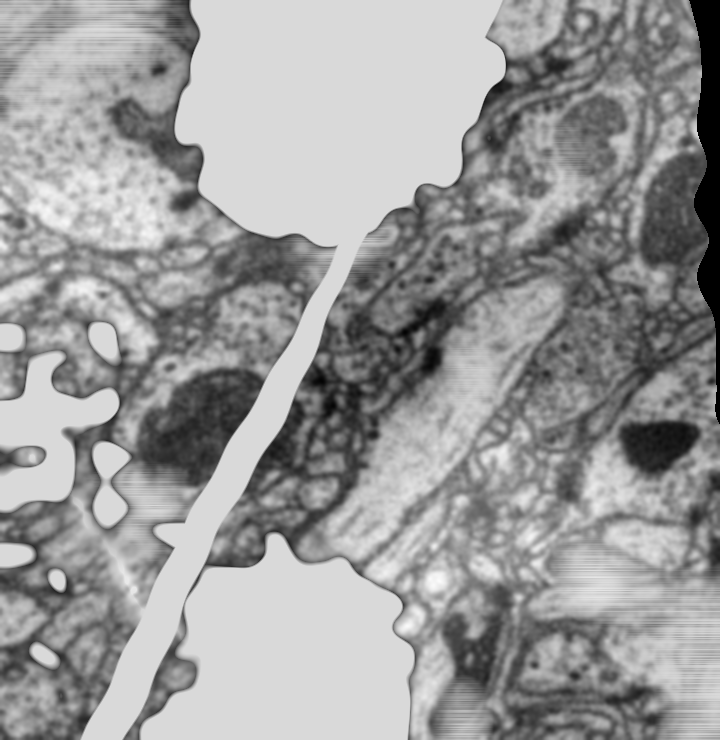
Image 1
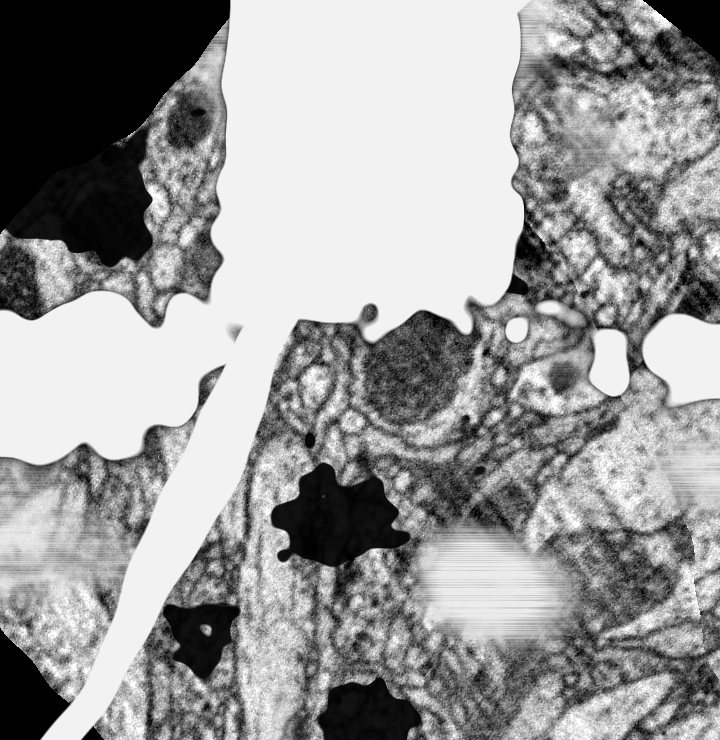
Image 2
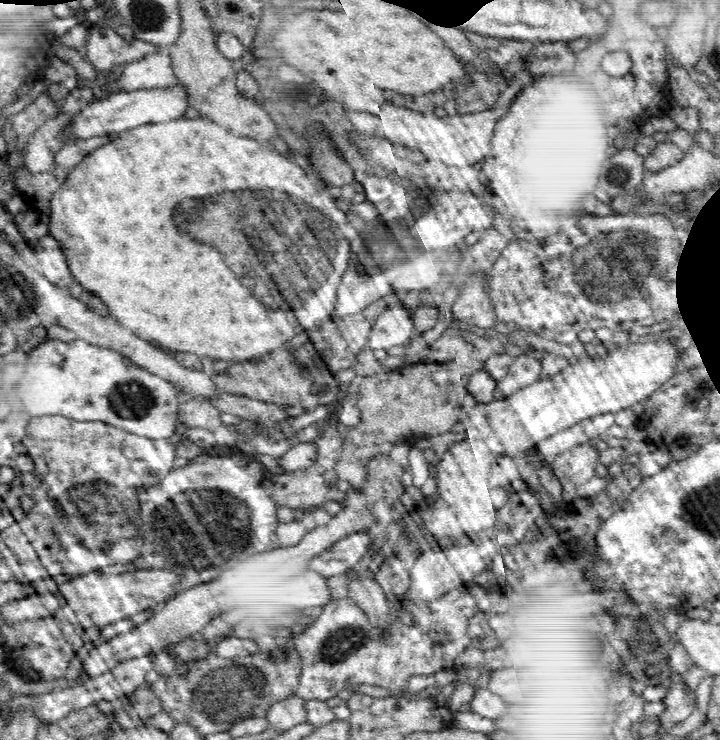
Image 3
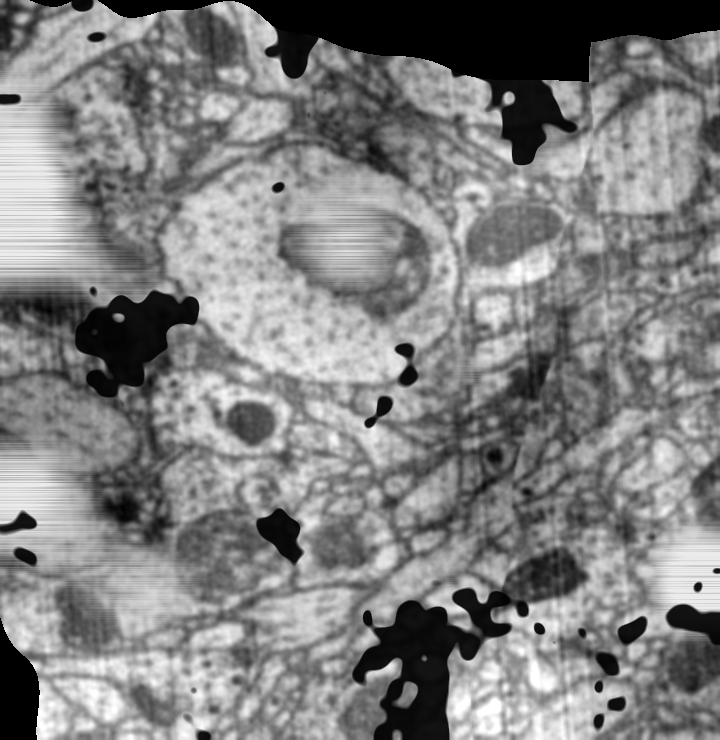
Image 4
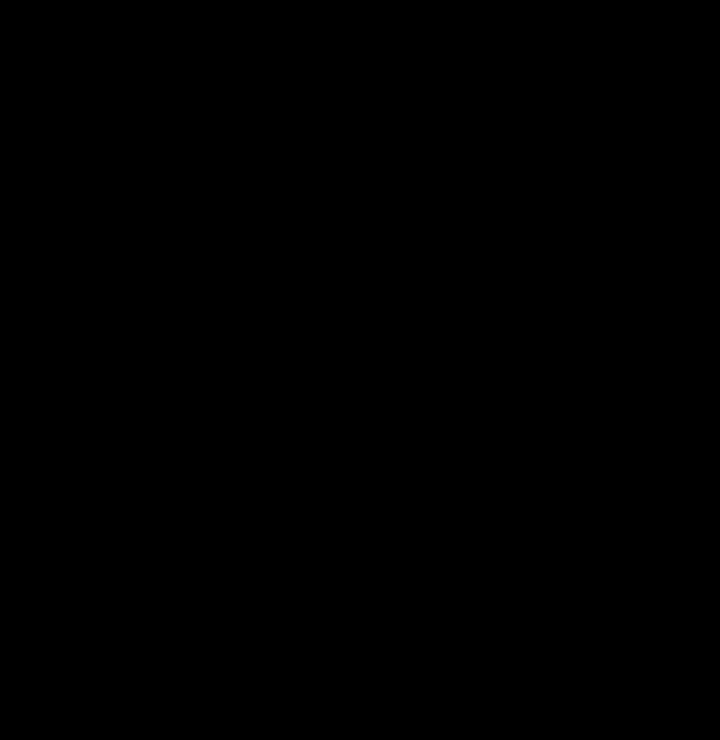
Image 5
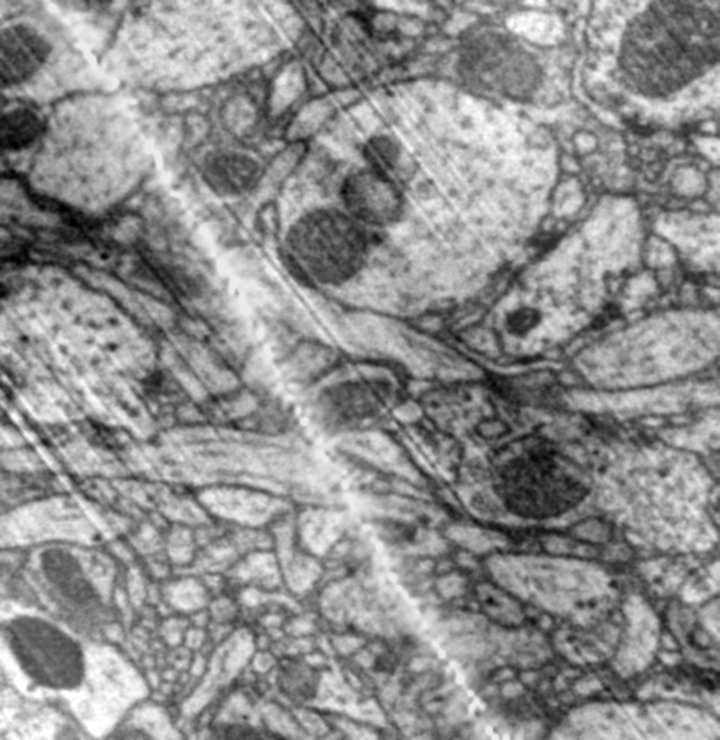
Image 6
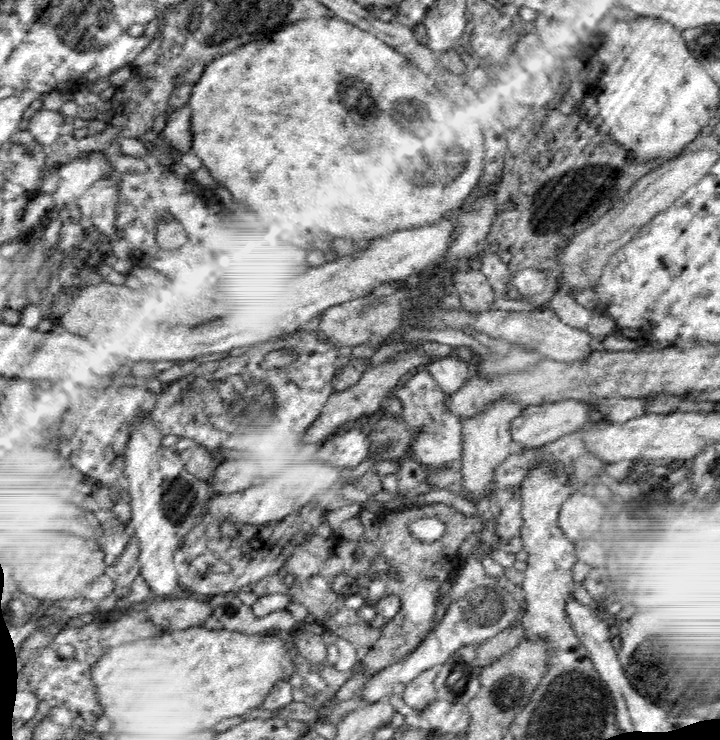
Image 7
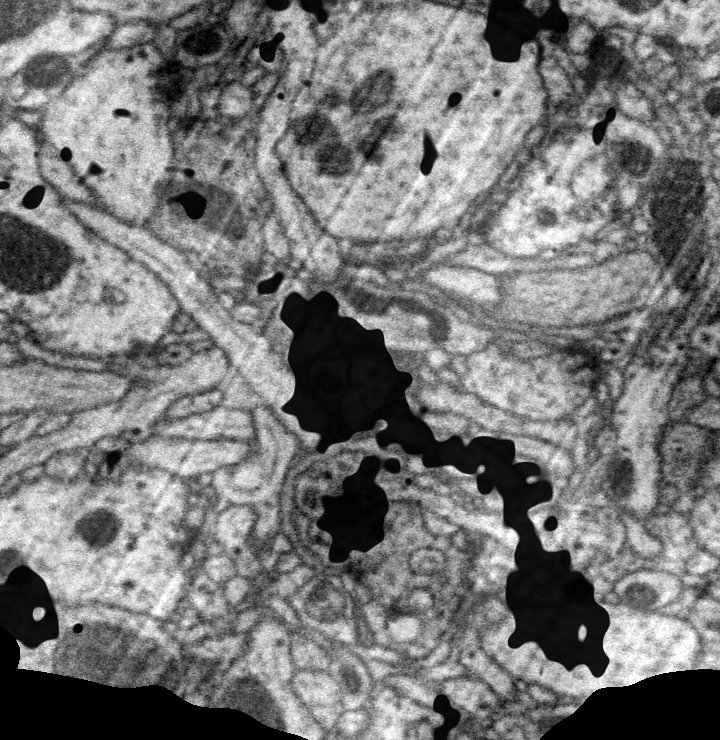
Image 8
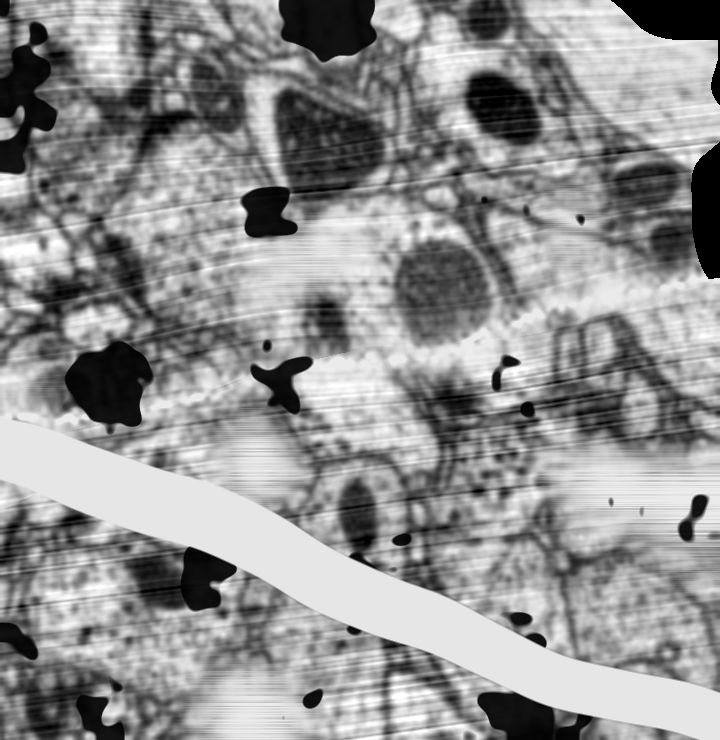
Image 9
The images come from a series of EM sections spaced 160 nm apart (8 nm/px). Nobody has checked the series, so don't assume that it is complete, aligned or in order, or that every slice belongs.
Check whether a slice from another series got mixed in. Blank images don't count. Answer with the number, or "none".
9

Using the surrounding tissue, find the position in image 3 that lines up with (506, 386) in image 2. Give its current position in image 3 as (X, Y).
(169, 443)

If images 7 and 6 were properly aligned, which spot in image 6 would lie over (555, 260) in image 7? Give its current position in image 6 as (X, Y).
(195, 337)

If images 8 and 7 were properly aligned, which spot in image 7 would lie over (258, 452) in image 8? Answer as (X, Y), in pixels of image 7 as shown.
(539, 446)

